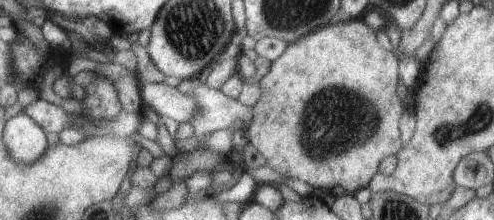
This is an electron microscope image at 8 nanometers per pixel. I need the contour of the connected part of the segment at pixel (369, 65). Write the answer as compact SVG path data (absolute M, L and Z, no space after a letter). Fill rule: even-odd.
M352 19L348 22L335 22L327 27L321 27L314 32L300 37L295 43L287 44L285 53L271 62L270 70L260 79L261 99L253 105L253 121L246 129L249 141L265 157L267 165L281 175L309 183L314 188L329 192L333 187L343 187L347 194L355 194L357 190L368 187L369 181L379 176L381 161L387 156L396 156L402 146L399 123L406 107L397 95L399 82L399 61L393 51L385 51L377 40L376 31L367 26L361 19Z

